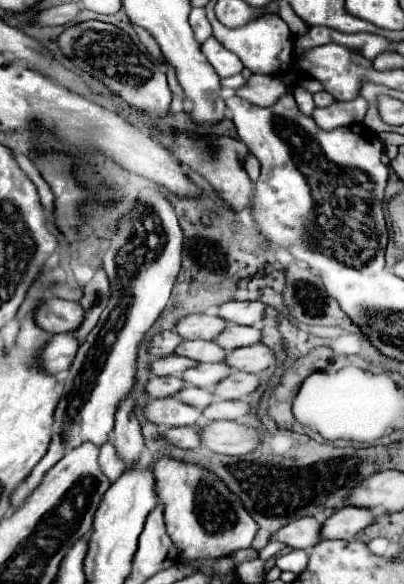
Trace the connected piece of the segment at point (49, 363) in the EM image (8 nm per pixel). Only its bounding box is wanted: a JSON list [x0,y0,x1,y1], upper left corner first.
[42,334,78,374]

